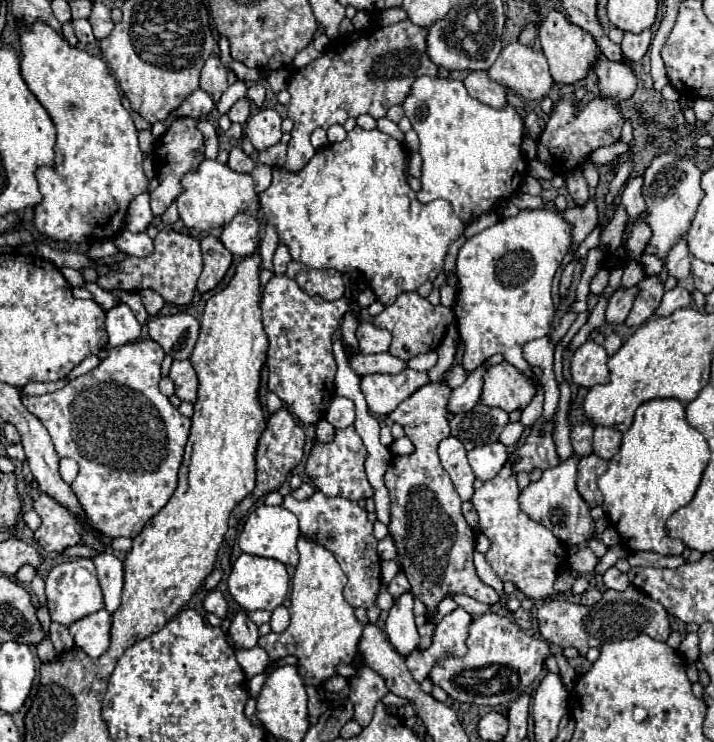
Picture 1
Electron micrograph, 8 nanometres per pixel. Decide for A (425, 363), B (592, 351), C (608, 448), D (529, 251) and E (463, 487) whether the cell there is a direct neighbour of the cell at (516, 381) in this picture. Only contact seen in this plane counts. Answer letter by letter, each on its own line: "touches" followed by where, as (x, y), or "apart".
A: apart
B: apart
C: apart
D: touches (517, 368)
E: apart

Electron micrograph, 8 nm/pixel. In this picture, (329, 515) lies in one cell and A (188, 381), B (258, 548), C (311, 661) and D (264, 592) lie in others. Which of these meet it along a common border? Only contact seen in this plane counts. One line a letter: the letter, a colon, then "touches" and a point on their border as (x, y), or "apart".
A: apart
B: touches (296, 517)
C: touches (336, 562)
D: apart

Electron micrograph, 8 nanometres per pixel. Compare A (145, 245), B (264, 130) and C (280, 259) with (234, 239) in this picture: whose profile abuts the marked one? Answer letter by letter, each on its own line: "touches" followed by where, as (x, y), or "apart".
A: apart
B: apart
C: apart

